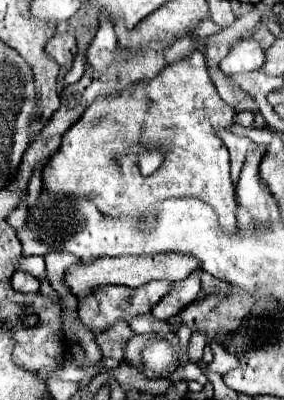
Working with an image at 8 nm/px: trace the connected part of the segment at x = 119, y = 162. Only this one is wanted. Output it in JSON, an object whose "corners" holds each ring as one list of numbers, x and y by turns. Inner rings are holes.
{"corners":[[193,51,189,59,185,61,177,61,169,67,165,67,157,77,149,79,149,81,143,81,143,83,135,83,131,87,127,87,123,93,131,93,131,95,111,95,107,97,105,101,95,101,87,113,83,113,83,117,63,135,63,141,61,141,61,147,57,153,53,153,43,169,43,187,47,189,47,193,55,193,55,195,67,195,67,197,87,197,91,199,97,209,103,213,103,215,109,215,109,217,137,217,141,221,141,225,147,229,147,225,153,225,155,223,155,207,157,203,169,199,169,197,195,197,207,205,213,207,213,211,217,213,219,217,219,225,225,233,237,233,237,217,235,217,235,211,237,211,237,203,235,203,235,187,233,187,233,181,229,177,229,151,227,147,223,145,223,141,217,137,217,129,231,129,233,123,235,123,235,109,229,107,217,93,213,81,209,79,209,73,207,73,207,67,205,67,205,57,201,51],[151,149,157,149,165,155,165,161,163,165,151,173,149,177,143,177,139,173,139,165,137,165,137,157,139,153,143,151,151,151]]}

